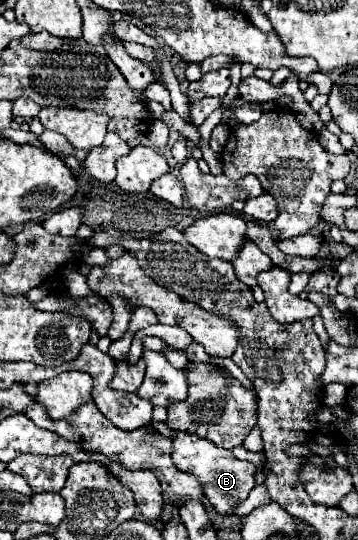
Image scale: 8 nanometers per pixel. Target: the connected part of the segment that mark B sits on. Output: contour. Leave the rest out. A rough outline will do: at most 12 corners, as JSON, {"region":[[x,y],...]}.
{"region":[[178,431],[172,461],[196,475],[208,503],[232,513],[256,467]]}

